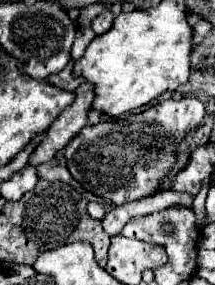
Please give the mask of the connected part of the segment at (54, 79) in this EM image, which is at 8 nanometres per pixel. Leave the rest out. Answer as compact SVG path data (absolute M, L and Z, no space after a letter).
M70 62L62 72L54 74L54 76L48 76L46 82L52 84L52 86L56 86L56 88L62 88L62 90L66 90L66 92L74 92L74 90L82 84L82 78L74 78L74 74L72 74L72 64L74 64L74 62Z

